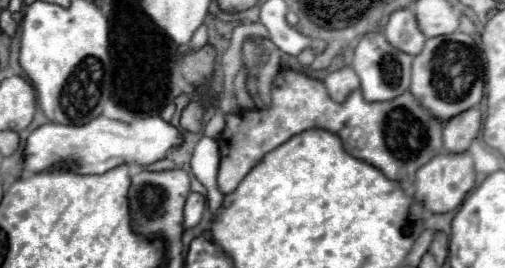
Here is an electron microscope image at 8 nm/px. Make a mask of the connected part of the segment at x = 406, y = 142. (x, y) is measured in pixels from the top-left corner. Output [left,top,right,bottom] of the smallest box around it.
[216,68,442,194]

